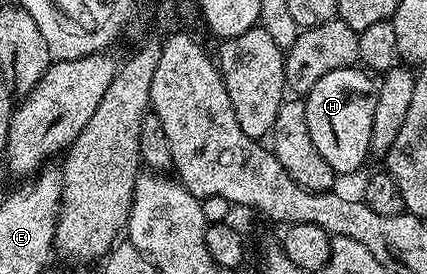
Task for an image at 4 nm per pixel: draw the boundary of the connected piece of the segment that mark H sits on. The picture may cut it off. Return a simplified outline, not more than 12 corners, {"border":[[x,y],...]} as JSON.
{"border":[[330,71],[306,94],[306,123],[338,175],[370,157],[377,86]]}

